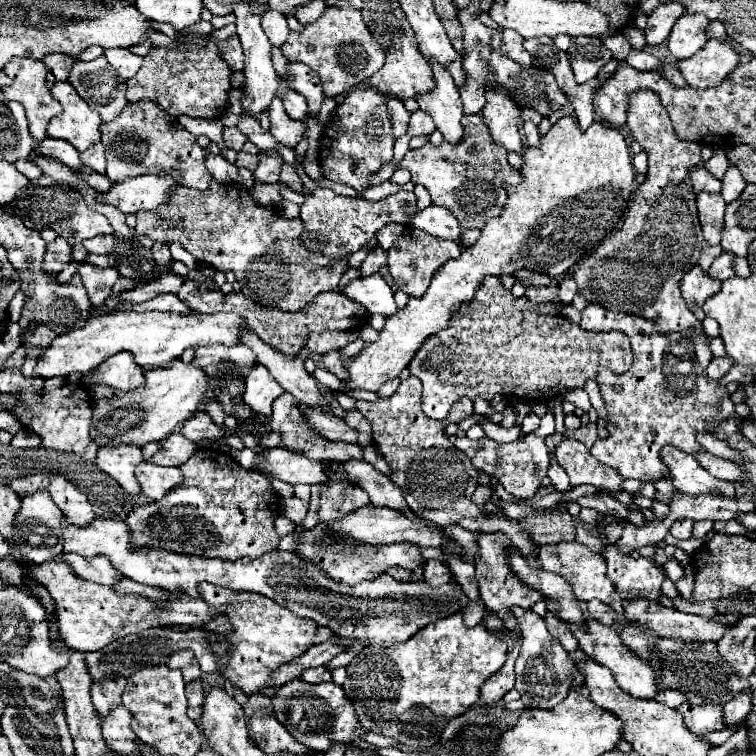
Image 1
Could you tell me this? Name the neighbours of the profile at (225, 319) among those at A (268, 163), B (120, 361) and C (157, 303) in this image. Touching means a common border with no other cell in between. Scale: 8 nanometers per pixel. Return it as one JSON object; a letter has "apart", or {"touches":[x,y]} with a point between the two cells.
{"A":"apart","B":{"touches":[118,353]},"C":{"touches":[154,310]}}

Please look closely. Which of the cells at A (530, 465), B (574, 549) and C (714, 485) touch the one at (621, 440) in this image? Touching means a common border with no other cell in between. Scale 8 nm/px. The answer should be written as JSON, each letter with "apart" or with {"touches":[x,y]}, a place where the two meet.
{"A":"apart","B":"apart","C":{"touches":[677,448]}}

